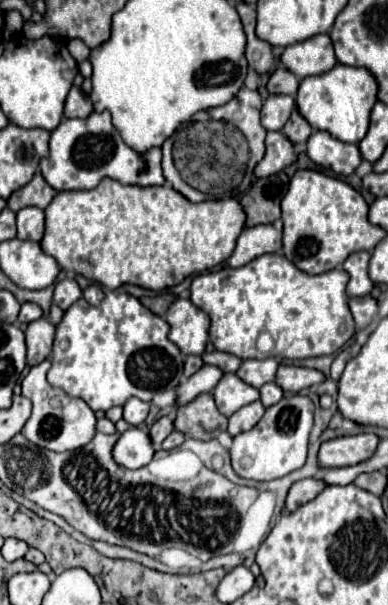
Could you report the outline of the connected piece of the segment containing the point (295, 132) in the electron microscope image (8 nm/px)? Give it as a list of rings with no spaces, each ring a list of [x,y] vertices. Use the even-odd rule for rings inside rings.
[[[295,108],[293,114],[291,114],[291,118],[287,120],[287,124],[283,126],[281,132],[283,132],[285,136],[289,136],[289,140],[293,140],[295,144],[303,144],[303,142],[307,142],[307,138],[311,136],[313,128],[311,128],[311,124],[301,116],[301,112]]]

